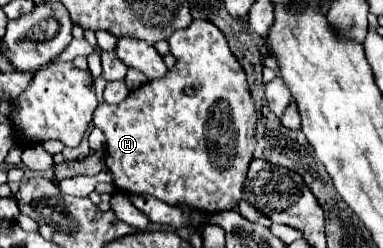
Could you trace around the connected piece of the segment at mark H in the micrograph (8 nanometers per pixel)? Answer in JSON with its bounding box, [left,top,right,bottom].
[94,20,258,214]

